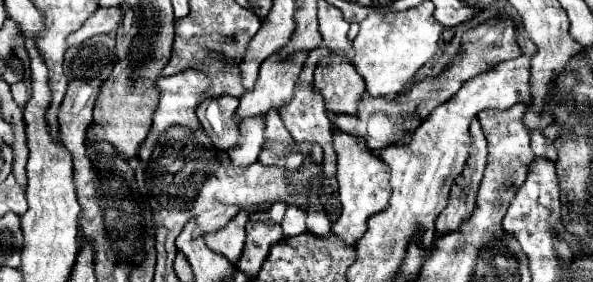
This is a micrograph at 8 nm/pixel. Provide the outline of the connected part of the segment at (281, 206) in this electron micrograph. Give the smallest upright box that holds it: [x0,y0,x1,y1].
[251,201,287,223]

